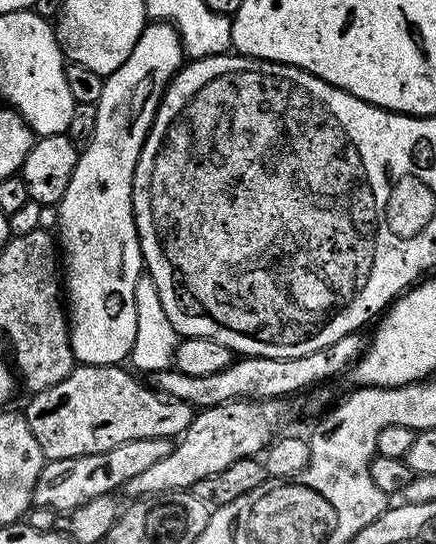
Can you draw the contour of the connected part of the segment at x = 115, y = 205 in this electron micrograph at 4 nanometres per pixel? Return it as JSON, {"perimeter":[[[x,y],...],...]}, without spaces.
{"perimeter":[[[146,22],[127,61],[104,76],[95,133],[78,154],[71,185],[58,206],[69,341],[73,358],[81,365],[120,364],[130,358],[135,345],[135,285],[143,273],[143,260],[133,216],[133,174],[161,99],[183,66],[177,31],[171,23]]]}

